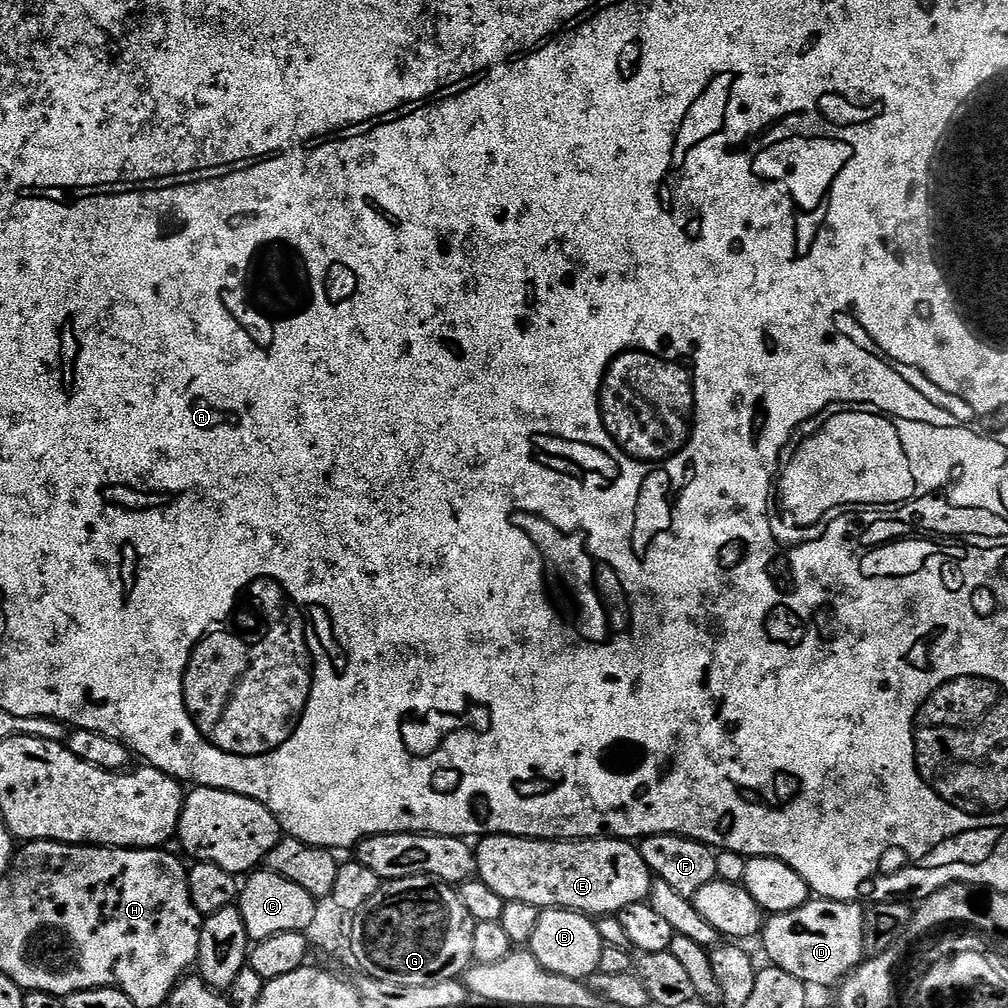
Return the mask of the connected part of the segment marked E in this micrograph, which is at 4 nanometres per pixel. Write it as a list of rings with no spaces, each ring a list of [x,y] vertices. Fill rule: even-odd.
[[[494,834],[493,836],[481,836],[475,841],[474,855],[476,858],[476,876],[482,882],[486,882],[486,886],[490,886],[490,890],[494,890],[494,894],[499,894],[506,902],[509,900],[513,900],[514,902],[530,902],[530,906],[538,906],[542,910],[545,908],[565,908],[571,912],[583,912],[585,916],[603,918],[605,916],[616,916],[623,908],[631,904],[643,904],[652,895],[652,886],[654,883],[652,871],[646,866],[639,847],[635,843],[626,840],[615,838],[597,838],[595,840],[535,840],[529,836]]]

